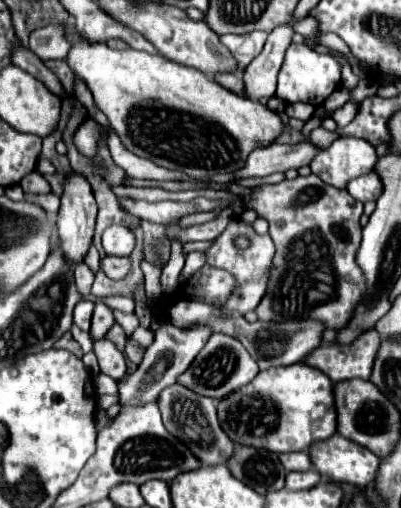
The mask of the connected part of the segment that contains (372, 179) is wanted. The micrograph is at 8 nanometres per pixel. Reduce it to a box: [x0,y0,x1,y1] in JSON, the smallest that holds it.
[348,172,384,204]

